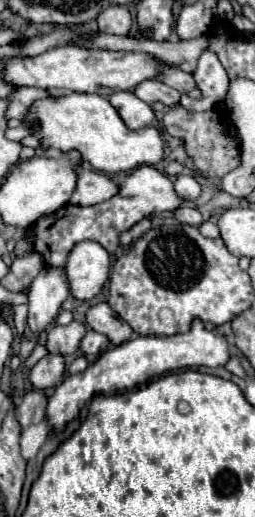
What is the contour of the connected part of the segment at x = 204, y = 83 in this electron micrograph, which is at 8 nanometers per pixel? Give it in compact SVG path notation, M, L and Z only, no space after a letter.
M203 52L197 64L197 70L193 72L195 86L203 90L203 98L187 98L187 94L181 96L181 104L191 112L203 112L213 108L215 104L223 102L229 88L229 78L225 68L221 66L219 58L213 52Z

